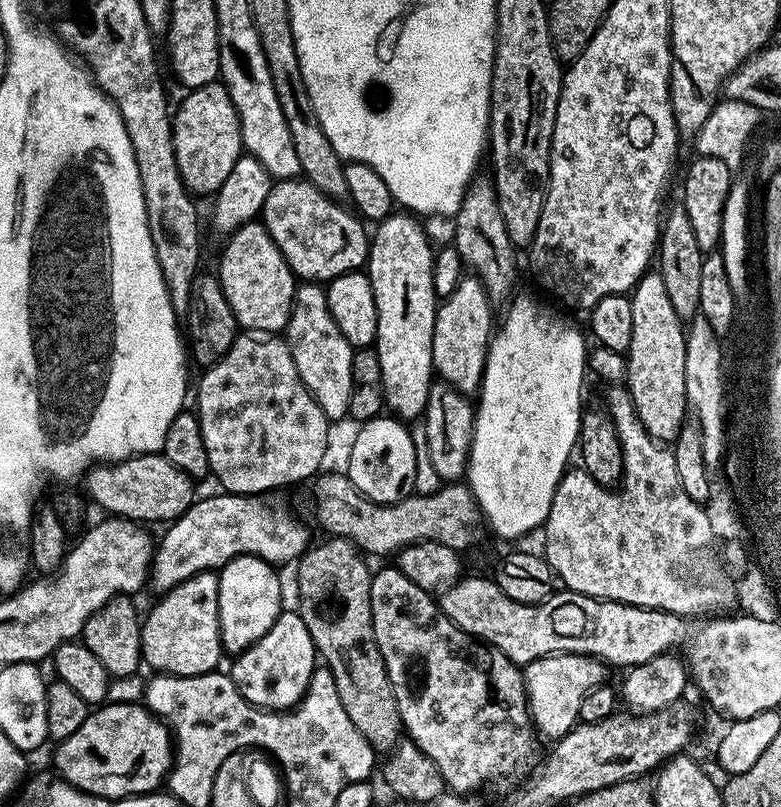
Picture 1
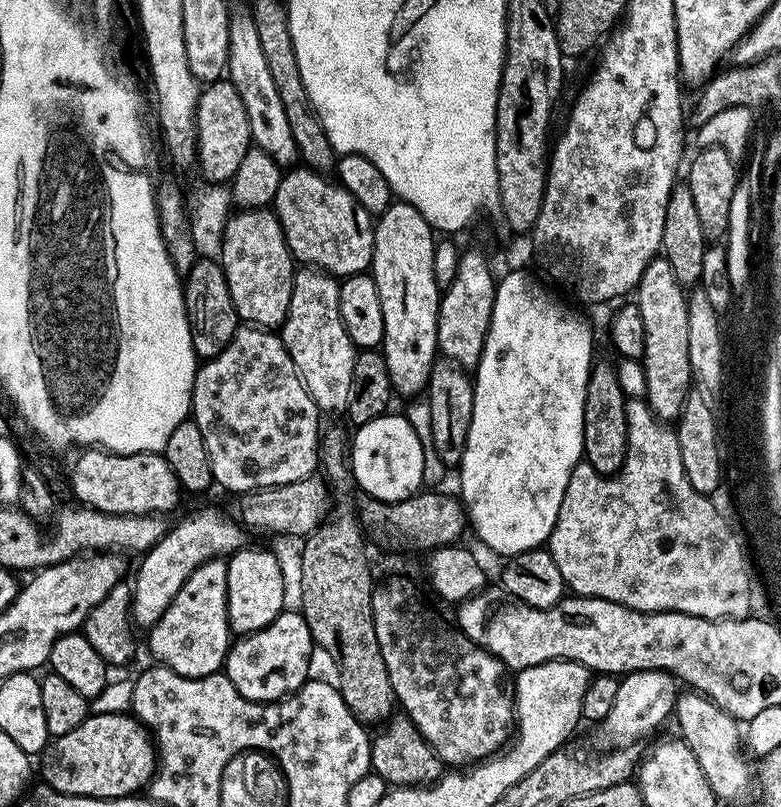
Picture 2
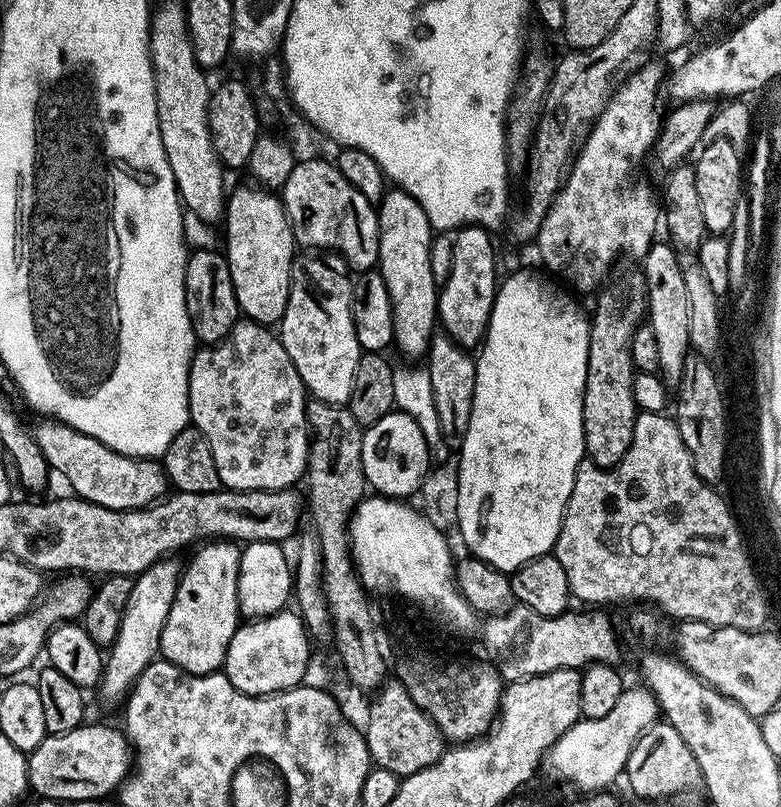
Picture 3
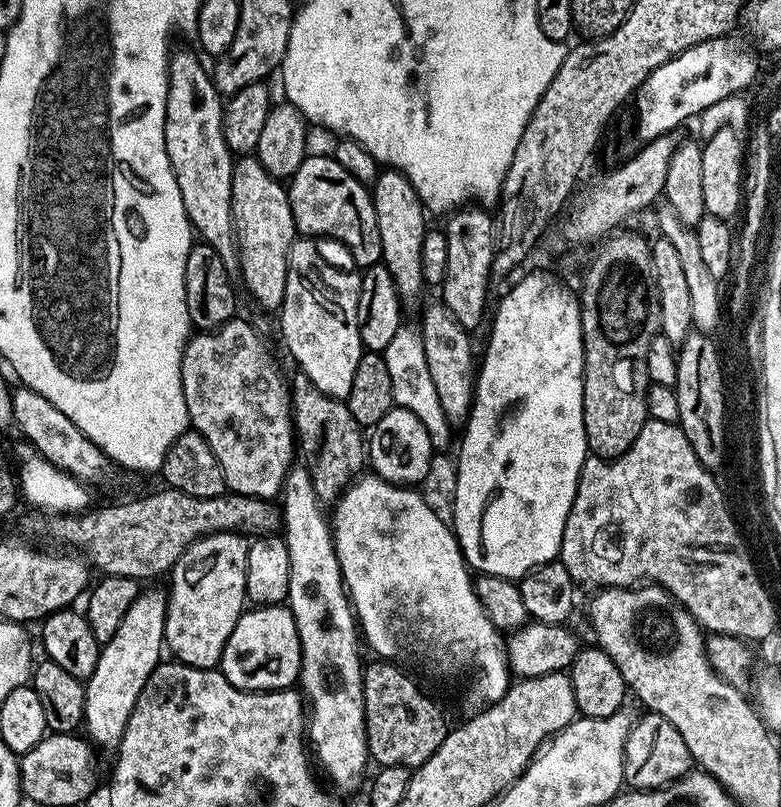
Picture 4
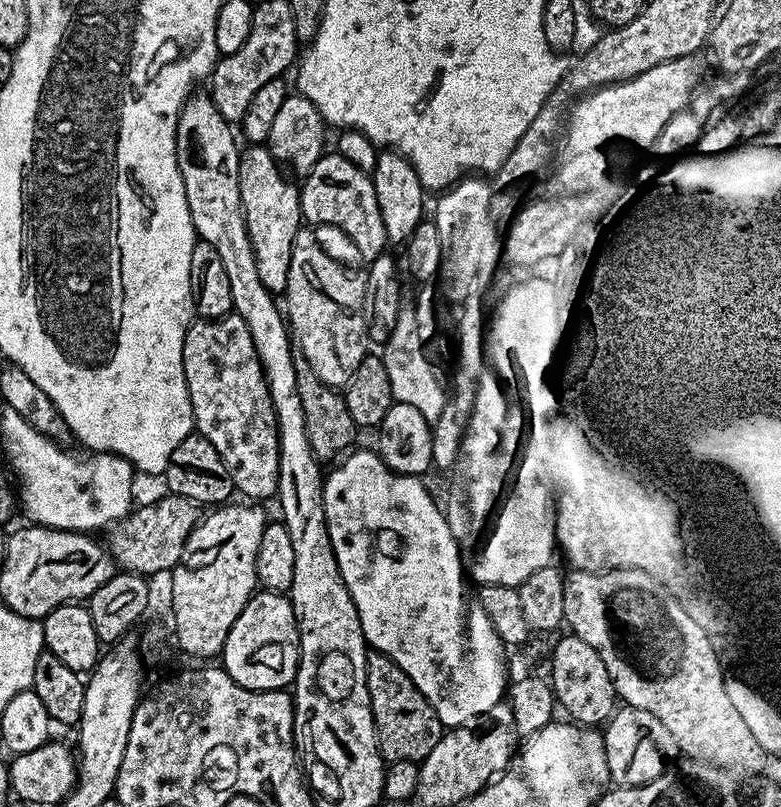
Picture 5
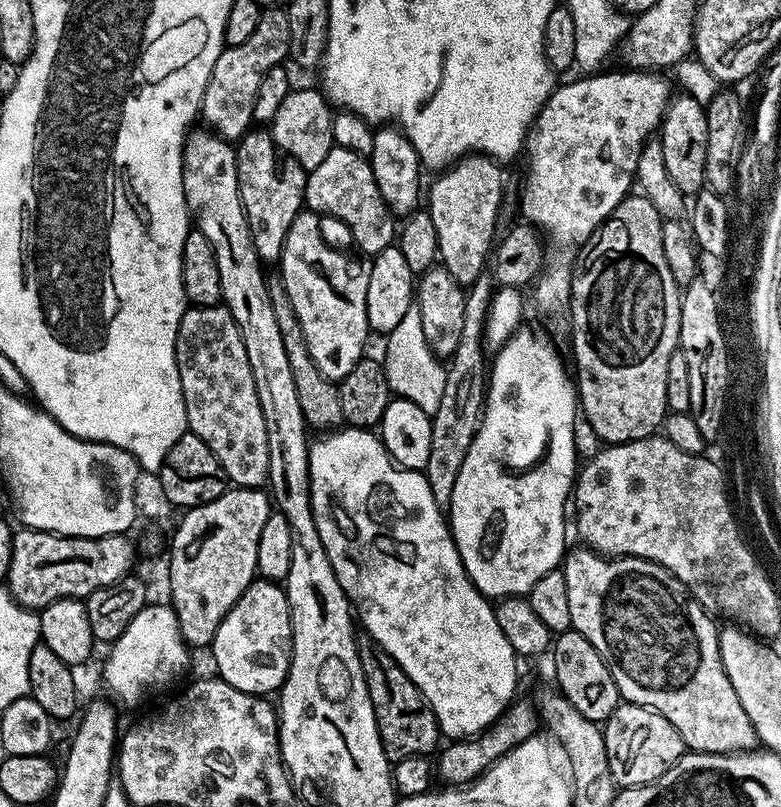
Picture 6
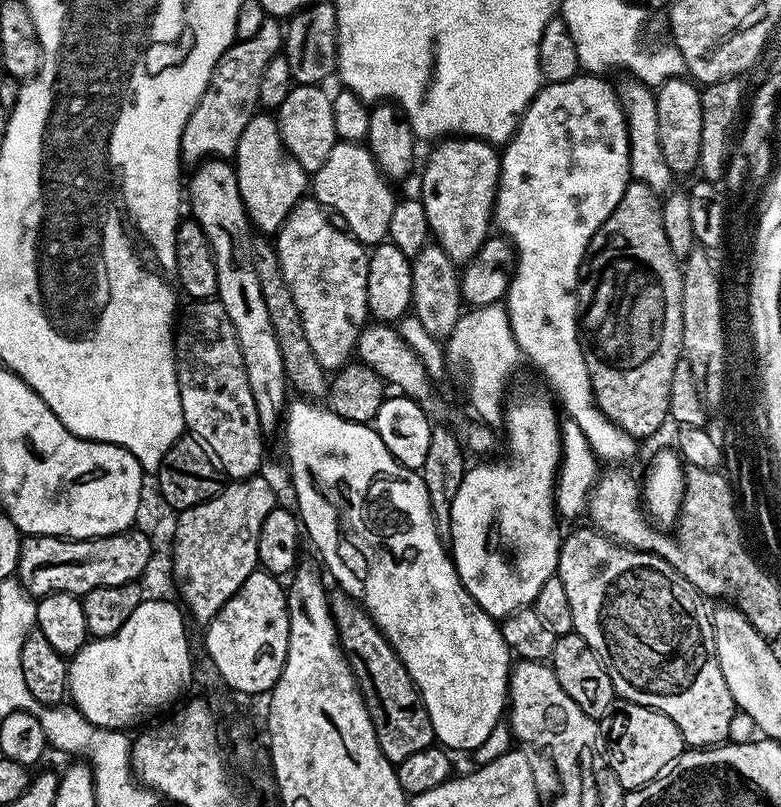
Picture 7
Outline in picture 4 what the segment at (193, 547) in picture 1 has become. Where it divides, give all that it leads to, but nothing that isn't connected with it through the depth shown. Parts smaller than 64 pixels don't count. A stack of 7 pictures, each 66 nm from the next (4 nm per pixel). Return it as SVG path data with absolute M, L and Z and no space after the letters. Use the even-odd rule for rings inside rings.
M140 591L138 598L130 604L130 610L126 610L122 617L114 638L101 647L98 666L94 666L94 674L90 674L84 685L83 727L88 728L87 739L98 748L119 749L130 714L138 702L138 694L142 694L142 686L146 686L152 671L162 663L160 651L163 653L166 648L164 627L167 609L167 591Z

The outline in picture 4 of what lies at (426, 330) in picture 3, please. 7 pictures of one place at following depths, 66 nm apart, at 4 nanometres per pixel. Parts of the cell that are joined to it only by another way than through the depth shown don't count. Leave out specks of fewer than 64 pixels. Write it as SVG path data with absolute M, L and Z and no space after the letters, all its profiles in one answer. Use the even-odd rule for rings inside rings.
M385 167L370 191L374 202L374 218L378 218L378 230L382 238L382 263L390 270L401 301L408 302L419 294L420 288L425 287L422 278L422 238L426 231L426 209L414 186L410 186L410 178L396 168Z

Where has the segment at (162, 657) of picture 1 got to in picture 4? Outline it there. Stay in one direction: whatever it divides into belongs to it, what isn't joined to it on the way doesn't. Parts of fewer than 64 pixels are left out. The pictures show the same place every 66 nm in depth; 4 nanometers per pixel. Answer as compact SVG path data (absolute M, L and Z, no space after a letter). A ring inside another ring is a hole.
M211 532L209 536L203 536L200 540L195 540L178 558L178 562L172 568L170 579L172 585L166 588L168 594L168 609L166 610L166 626L164 627L164 643L167 651L173 652L175 659L182 664L189 664L191 668L216 668L220 663L226 642L238 622L238 618L246 610L248 591L246 590L246 558L248 557L249 541L239 532Z

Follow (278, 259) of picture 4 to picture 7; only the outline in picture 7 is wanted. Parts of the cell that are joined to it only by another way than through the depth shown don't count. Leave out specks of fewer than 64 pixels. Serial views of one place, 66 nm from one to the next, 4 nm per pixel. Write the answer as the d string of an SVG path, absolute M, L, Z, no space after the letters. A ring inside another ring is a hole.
M257 114L246 122L242 138L234 153L234 167L238 190L242 194L244 209L248 212L251 227L260 234L275 234L288 220L290 210L299 200L305 199L310 188L309 173L288 152L280 137L280 122L275 115Z

